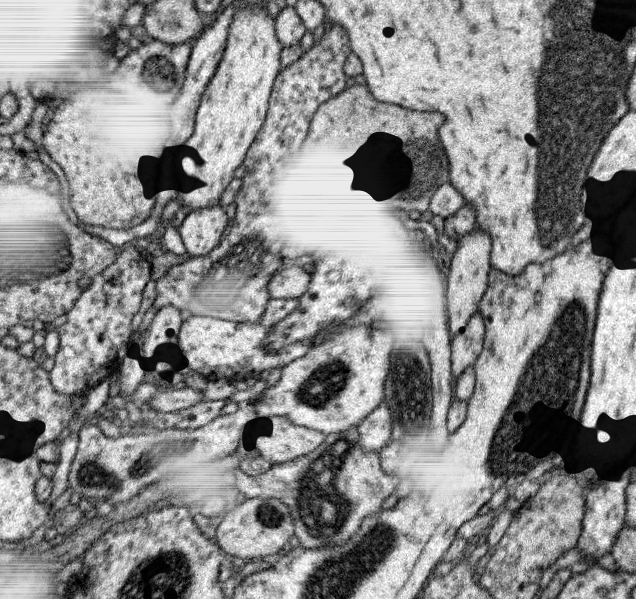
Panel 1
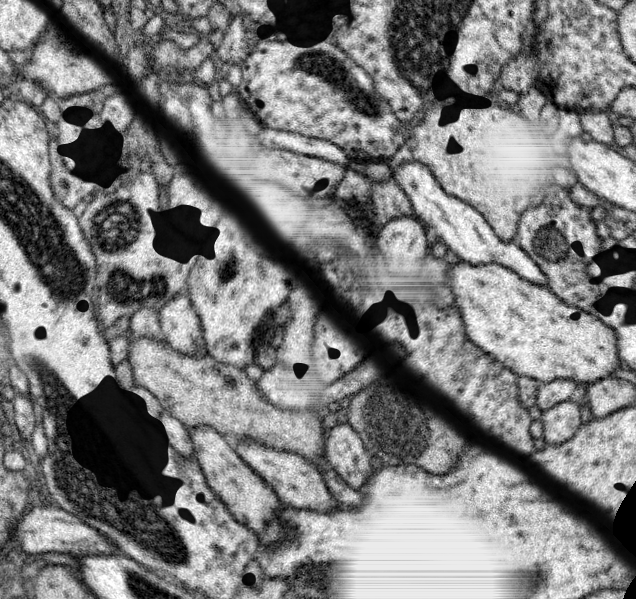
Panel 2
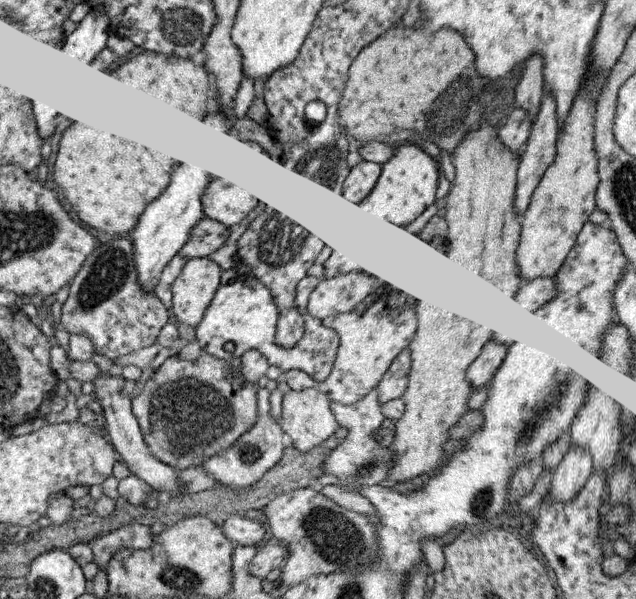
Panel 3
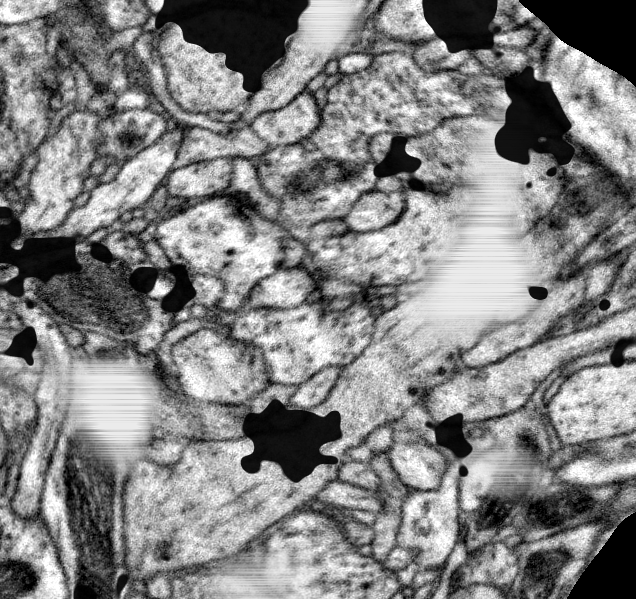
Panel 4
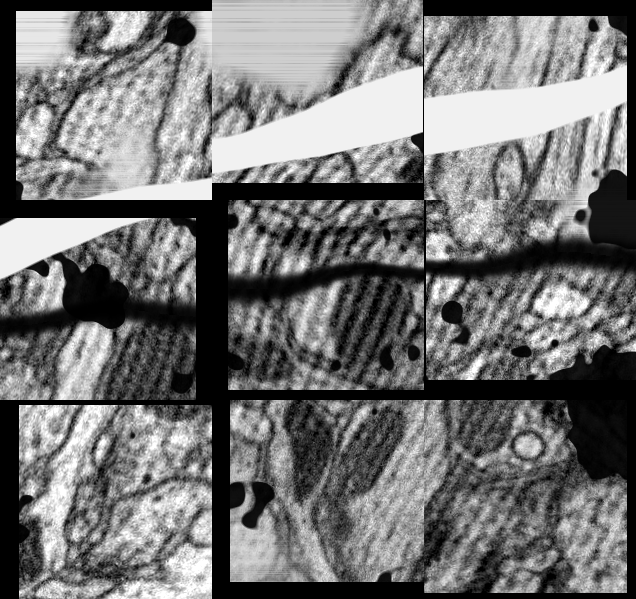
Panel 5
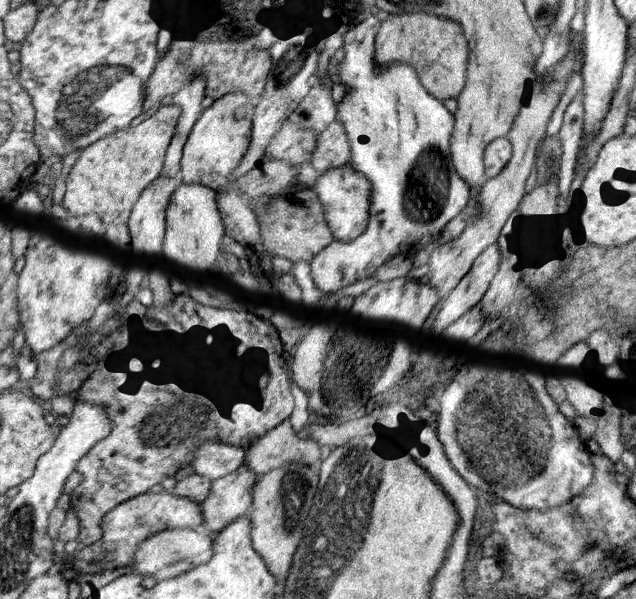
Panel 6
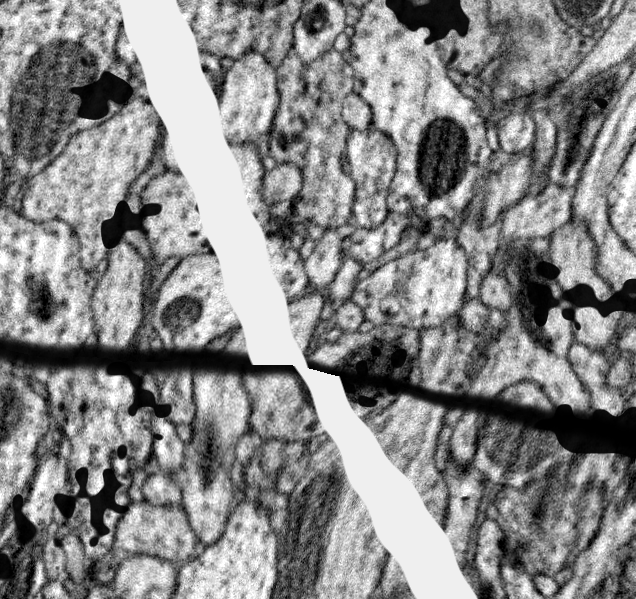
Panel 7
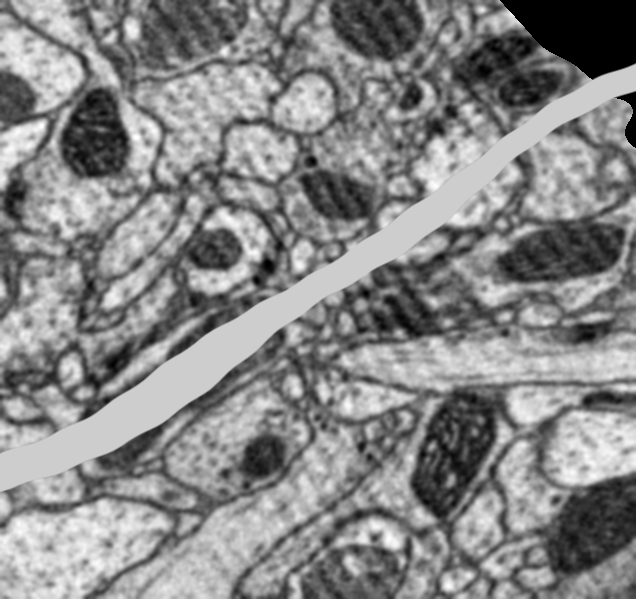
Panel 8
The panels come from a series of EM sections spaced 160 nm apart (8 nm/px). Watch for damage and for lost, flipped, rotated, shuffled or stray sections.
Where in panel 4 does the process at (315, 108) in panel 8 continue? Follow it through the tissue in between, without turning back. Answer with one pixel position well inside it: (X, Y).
(288, 126)

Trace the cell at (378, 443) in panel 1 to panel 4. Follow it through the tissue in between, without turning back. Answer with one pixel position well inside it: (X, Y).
(312, 393)

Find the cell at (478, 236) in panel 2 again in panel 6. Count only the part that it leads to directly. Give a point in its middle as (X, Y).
(14, 551)

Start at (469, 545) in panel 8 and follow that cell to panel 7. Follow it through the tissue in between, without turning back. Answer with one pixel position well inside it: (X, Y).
(572, 252)

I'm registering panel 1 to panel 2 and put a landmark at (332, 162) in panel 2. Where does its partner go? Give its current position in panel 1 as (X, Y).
(155, 296)

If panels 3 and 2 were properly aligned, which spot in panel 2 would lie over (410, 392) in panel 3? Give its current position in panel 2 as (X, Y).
(173, 343)

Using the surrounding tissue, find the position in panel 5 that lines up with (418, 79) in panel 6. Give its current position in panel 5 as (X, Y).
(411, 2)

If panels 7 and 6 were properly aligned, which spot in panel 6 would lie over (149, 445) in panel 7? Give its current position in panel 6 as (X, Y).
(183, 444)

